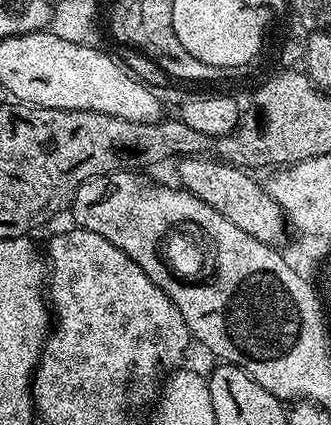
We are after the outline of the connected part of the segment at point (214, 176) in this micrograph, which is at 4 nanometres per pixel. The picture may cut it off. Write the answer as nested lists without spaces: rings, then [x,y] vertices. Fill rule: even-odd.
[[[180,157],[175,160],[176,175],[180,178],[179,186],[189,191],[194,197],[206,201],[210,209],[218,209],[242,233],[250,233],[258,241],[269,245],[279,244],[279,239],[286,232],[284,210],[270,197],[263,182],[251,179],[243,167],[234,167],[215,157]]]

